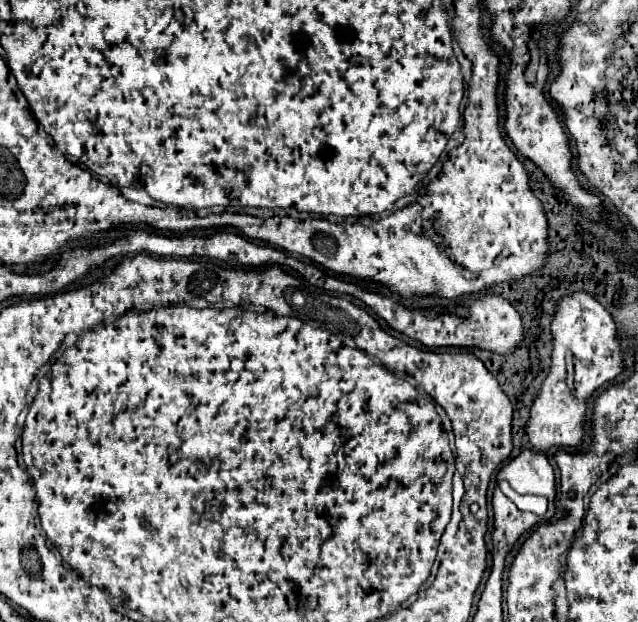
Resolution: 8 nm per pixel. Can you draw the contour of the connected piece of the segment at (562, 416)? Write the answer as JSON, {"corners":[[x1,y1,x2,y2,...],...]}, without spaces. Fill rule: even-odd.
{"corners":[[574,292,572,296,564,296,556,304,556,316,552,318,552,368,540,386,540,392,536,394,536,400,530,408,530,418,526,422,526,434,530,440,532,450,546,452,548,448,566,448,566,446,578,446,582,440,582,424,584,424,584,412,586,412,586,400,592,396,596,388,600,388,604,382,616,378,622,368,622,356,616,342,616,326,612,316,606,312,606,308,596,302,588,292],[566,350,572,350,574,354,574,384,572,388,566,382]]}

